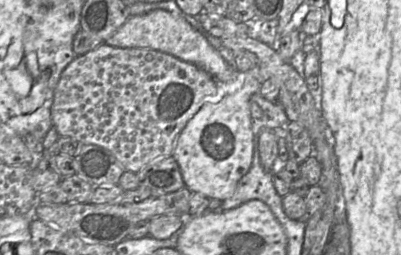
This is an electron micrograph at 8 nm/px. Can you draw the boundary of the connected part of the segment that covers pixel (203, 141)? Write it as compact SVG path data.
M258 65L246 71L245 82L233 94L207 100L179 133L172 156L179 165L185 186L207 198L230 198L239 180L248 172L253 157L252 117L249 102L267 79Z

